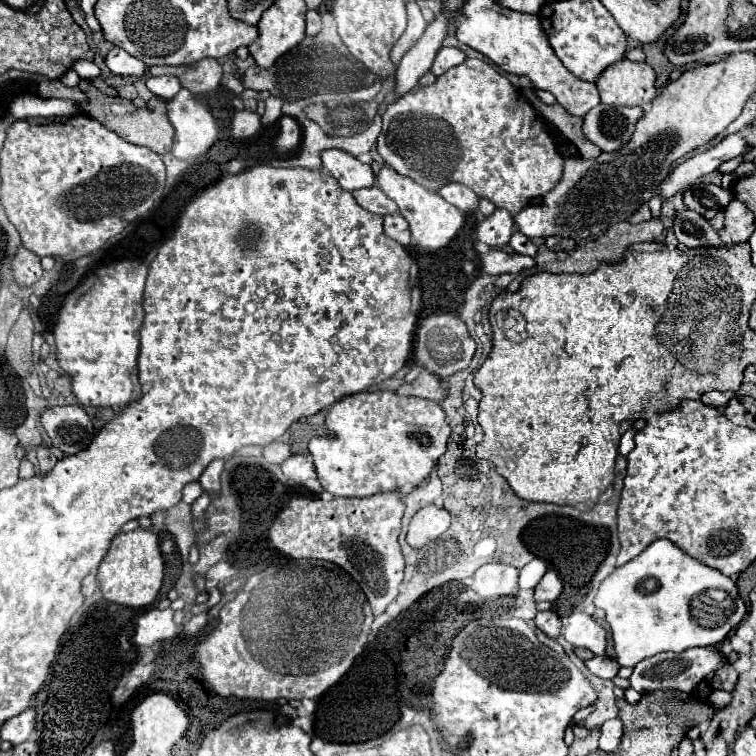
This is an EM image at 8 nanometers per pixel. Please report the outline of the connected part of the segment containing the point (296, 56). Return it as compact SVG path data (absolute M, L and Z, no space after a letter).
M323 12L323 30L317 36L305 36L305 40L283 54L269 70L251 66L241 77L241 82L245 89L269 92L281 100L299 100L329 90L347 92L365 88L375 82L375 76L353 54L349 54L347 46L343 46L335 30L335 20L331 18L331 12Z

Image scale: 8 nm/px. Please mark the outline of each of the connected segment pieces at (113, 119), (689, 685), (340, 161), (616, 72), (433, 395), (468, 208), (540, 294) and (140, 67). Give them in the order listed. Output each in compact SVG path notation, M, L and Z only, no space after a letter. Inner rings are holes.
M87 86L85 88L87 90L87 102L83 102L81 104L81 108L89 114L89 116L93 116L95 120L99 120L103 126L107 126L109 130L113 130L113 132L117 132L121 138L125 138L127 142L131 142L131 144L139 144L139 146L147 146L147 148L151 148L151 150L155 150L157 154L167 154L169 150L171 150L171 144L173 144L173 126L171 126L171 122L169 122L169 118L167 118L167 114L165 114L165 102L163 100L159 100L159 98L153 98L151 102L147 102L147 106L143 106L143 108L135 108L135 110L123 110L115 100L113 102L109 102L107 98L105 98L105 94L99 94L99 92L95 92L95 96L93 96L93 90L97 90L97 88L93 88L93 86Z
M691 648L683 654L659 654L655 658L647 658L647 662L639 662L639 666L633 668L633 674L629 678L631 688L637 692L653 692L653 690L681 690L691 692L705 676L715 672L719 666L725 664L725 656L717 648Z
M325 150L321 154L323 168L329 170L333 178L337 178L339 186L343 190L359 190L359 188L369 188L373 186L373 170L369 164L359 162L355 156L349 156L347 152L341 150Z
M621 60L609 66L597 80L599 96L609 106L645 106L657 96L657 74L645 62Z
M423 370L413 382L399 386L395 392L401 396L421 396L421 398L439 400L447 390L443 390L443 382L439 380L439 376Z
M447 184L439 190L439 194L453 206L457 206L463 212L475 212L479 206L479 198L473 190L469 190L463 184Z
M647 242L647 244L635 244L627 250L625 260L619 262L619 266L599 266L595 274L571 274L571 276L557 276L557 274L543 274L537 272L521 282L521 288L517 292L503 292L493 298L489 308L489 322L493 326L493 346L487 360L481 364L481 368L475 374L475 386L481 390L483 398L479 402L479 424L483 426L483 442L477 444L477 456L491 460L495 464L497 474L501 474L511 490L527 500L527 502L551 502L551 504L563 504L563 506L575 506L579 510L591 510L597 504L597 498L601 492L605 492L613 480L615 480L615 458L621 436L633 426L637 418L643 416L645 406L651 396L661 394L661 410L671 406L671 400L699 400L705 392L719 390L719 392L737 392L743 382L743 370L749 366L743 362L743 358L731 358L735 354L735 334L727 330L727 318L719 318L719 314L671 314L671 302L667 302L667 294L671 294L671 282L675 282L675 274L679 278L687 278L687 270L695 270L695 266L687 266L695 254L711 254L715 258L715 250L679 250L679 248L667 248L663 242ZM517 310L525 318L525 330L527 340L513 342L503 336L503 330L495 326L493 316L497 312Z
M111 48L105 58L105 64L117 76L143 76L147 70L147 66L141 60L137 60L123 48Z

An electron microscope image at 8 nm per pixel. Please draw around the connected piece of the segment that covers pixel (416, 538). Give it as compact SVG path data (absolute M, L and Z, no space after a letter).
M435 504L421 508L409 524L407 530L407 544L413 548L421 548L429 544L431 540L439 538L451 524L449 512L445 508L439 508Z

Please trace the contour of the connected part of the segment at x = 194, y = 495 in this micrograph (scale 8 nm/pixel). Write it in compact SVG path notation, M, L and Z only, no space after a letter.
M195 480L195 482L189 482L185 488L183 488L183 502L187 502L187 504L193 504L199 496L201 496L201 492L203 492L203 488L201 488L201 484Z

